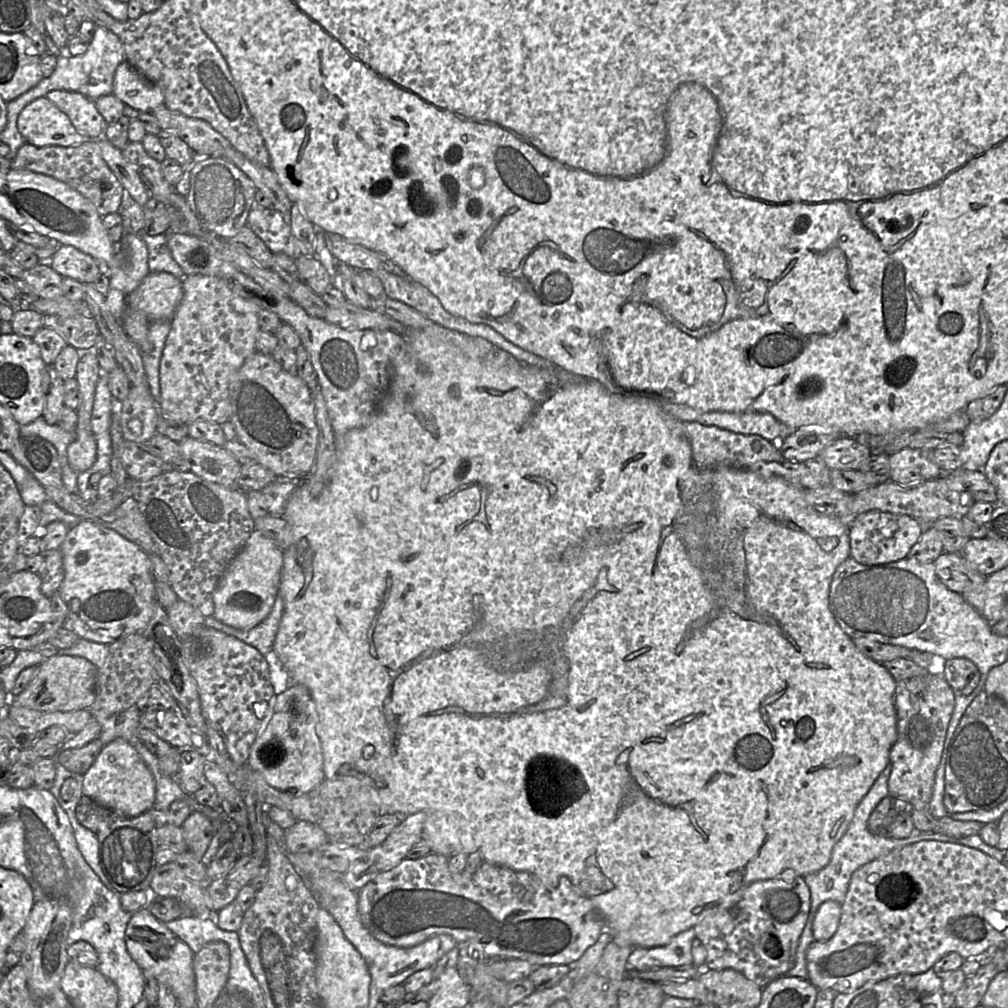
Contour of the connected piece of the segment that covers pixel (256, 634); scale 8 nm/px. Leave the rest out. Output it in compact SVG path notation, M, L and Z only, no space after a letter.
M277 594L270 613L258 625L248 630L240 630L223 624L211 616L205 617L205 625L236 637L256 648L263 656L273 652L274 640L284 611L283 598Z

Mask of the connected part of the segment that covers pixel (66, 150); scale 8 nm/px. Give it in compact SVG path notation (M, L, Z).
M94 141L70 147L36 147L24 143L11 161L11 169L24 169L45 174L68 184L89 199L102 217L120 212L122 200L126 195L125 189L103 159L100 149Z

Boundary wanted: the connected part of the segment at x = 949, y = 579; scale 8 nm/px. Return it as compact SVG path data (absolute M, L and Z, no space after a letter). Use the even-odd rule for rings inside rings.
M943 553L933 563L937 577L954 592L972 591L982 586L987 577L974 570L960 554Z

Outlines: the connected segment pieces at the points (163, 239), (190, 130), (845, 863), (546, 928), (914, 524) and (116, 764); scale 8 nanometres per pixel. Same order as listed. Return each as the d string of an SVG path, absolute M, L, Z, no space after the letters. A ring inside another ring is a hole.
M141 232L141 236L148 249L149 272L168 272L182 281L186 275L171 255L166 234L148 235Z
M161 105L153 110L162 130L177 134L199 157L220 157L231 143L208 122Z
M889 762L885 769L880 773L868 793L863 797L860 803L857 805L853 819L841 839L835 844L832 850L831 859L827 866L823 869L807 874L803 876L807 886L811 893L811 904L810 911L806 925L802 931L802 934L798 941L796 950L796 961L792 969L788 971L787 976L797 977L801 979L808 979L807 964L806 964L806 952L809 946L814 942L813 937L813 921L816 912L823 902L832 900L842 904L845 900L848 892L849 883L851 876L861 866L872 862L873 860L888 855L898 849L901 849L907 845L922 841L939 841L960 844L977 849L988 856L996 859L999 862L1005 861L1005 852L999 850L994 846L989 846L981 839L979 835L971 835L965 838L955 838L940 833L934 832L922 832L916 829L913 830L912 834L908 838L895 839L888 835L874 835L868 830L868 819L871 813L874 811L879 802L889 796L888 780L892 771L892 764Z
M434 853L415 860L405 858L399 865L379 874L356 892L358 895L358 911L362 923L371 935L384 944L402 948L410 948L431 937L445 934L451 936L457 944L468 940L475 940L481 943L484 953L489 959L521 959L535 966L553 964L572 965L583 955L586 949L598 940L600 934L606 929L606 922L601 913L586 896L571 884L567 877L561 877L557 885L548 885L529 872L515 871L488 862L483 862L473 874L469 874L466 871L452 873L449 869L449 858Z
M869 511L859 515L850 525L850 556L866 565L899 561L908 556L912 546L923 534L924 524L908 515Z
M117 738L104 745L93 765L84 774L82 796L91 798L119 815L131 818L155 804L155 780L141 756L127 741Z

